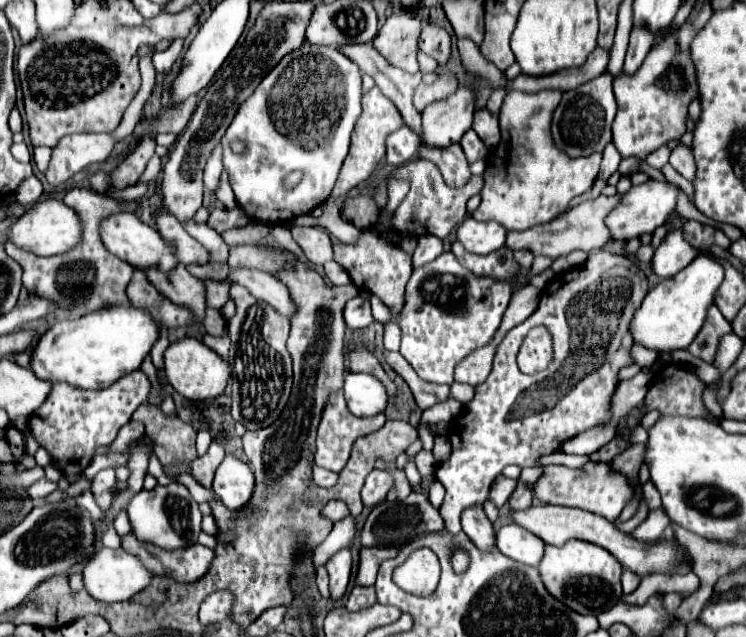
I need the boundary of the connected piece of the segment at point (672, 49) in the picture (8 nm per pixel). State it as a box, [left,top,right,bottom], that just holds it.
[613,5,711,159]

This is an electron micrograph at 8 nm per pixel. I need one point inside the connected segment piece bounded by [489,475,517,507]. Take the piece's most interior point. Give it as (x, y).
(502, 488)

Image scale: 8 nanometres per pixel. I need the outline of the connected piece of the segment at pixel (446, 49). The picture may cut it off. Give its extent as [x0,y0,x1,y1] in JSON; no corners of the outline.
[419,25,451,65]

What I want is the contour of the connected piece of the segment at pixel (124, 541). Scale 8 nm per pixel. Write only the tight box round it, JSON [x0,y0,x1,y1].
[121,533,213,583]

